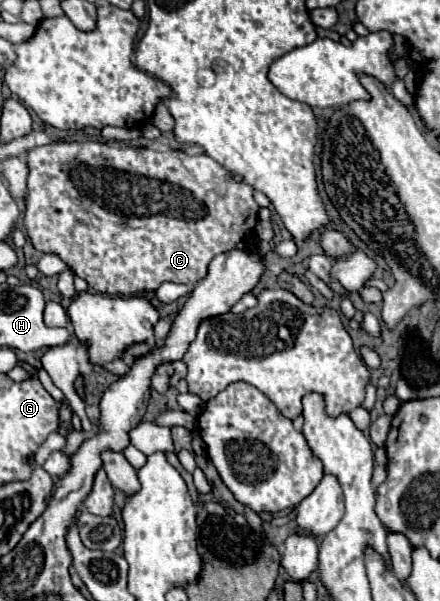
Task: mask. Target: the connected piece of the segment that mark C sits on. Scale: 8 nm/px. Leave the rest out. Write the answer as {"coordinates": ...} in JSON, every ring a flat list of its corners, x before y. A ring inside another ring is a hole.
{"coordinates":[[58,141,54,145,44,145,44,147,32,147,28,151,28,197,26,197,26,211,24,211,24,227,26,233,34,245,36,251,42,253,54,253,58,255,78,277,86,279,88,285,106,295,136,295,136,293,146,293,152,295,160,283,172,281,172,283,182,283,188,287,194,287,198,281,206,277,208,263,224,253,234,249,246,235,246,231,254,229,258,221,258,203,252,197,252,187,242,181,240,175,230,175,220,163,214,163,206,153,190,157,182,151,156,151,156,149,132,149,132,147,120,147,120,145,110,145,110,143,96,143,96,141]]}

